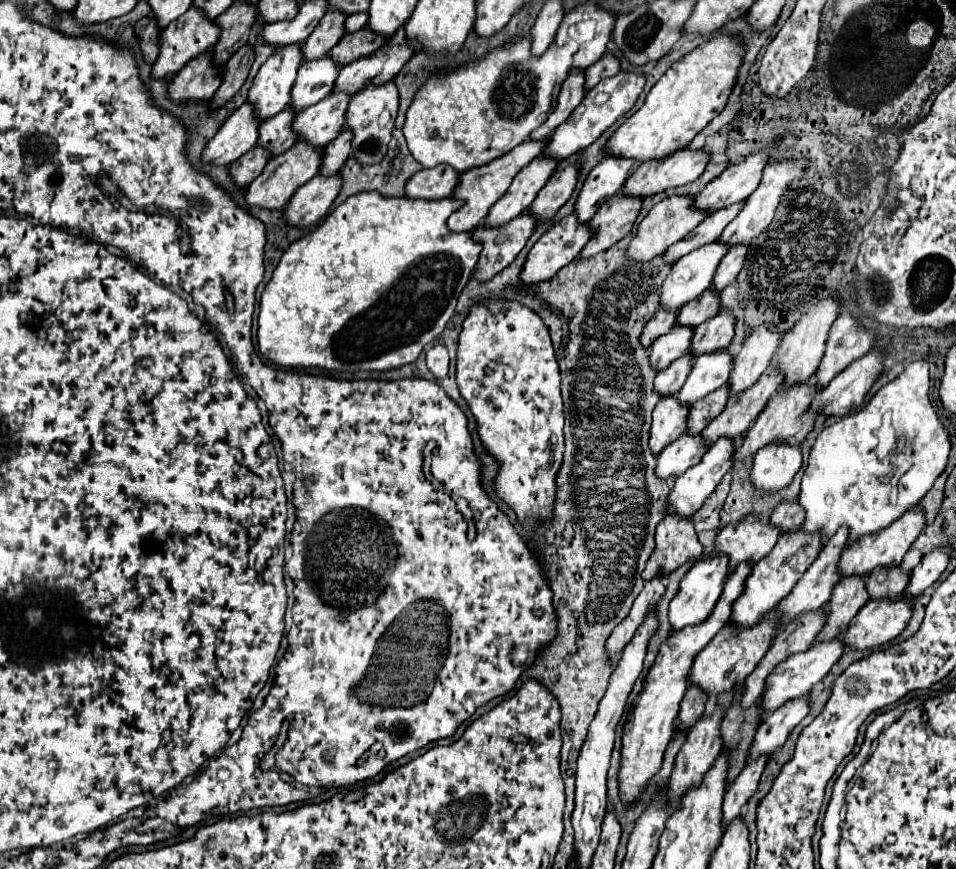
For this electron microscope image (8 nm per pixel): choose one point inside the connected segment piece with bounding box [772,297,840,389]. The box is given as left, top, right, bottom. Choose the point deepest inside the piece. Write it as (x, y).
(802, 347)

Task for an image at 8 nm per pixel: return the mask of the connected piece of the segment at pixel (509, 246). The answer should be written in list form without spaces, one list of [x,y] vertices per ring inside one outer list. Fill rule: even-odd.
[[[528,211],[500,227],[478,225],[474,229],[474,239],[478,239],[484,249],[480,253],[478,271],[474,273],[474,277],[486,281],[492,279],[494,273],[508,267],[526,245],[528,237],[534,231],[534,225],[536,219]]]

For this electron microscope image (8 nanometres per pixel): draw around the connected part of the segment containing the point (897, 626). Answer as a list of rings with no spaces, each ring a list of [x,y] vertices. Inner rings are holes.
[[[870,599],[850,621],[842,641],[848,649],[872,649],[898,637],[914,613],[914,603],[900,599]]]

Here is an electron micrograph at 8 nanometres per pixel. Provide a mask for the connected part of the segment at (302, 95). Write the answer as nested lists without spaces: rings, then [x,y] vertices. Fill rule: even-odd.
[[[332,57],[304,61],[298,71],[298,79],[292,87],[290,105],[296,111],[302,111],[302,109],[318,103],[326,95],[330,95],[334,89],[334,81],[340,73],[340,67],[342,65],[338,61],[334,61]]]

